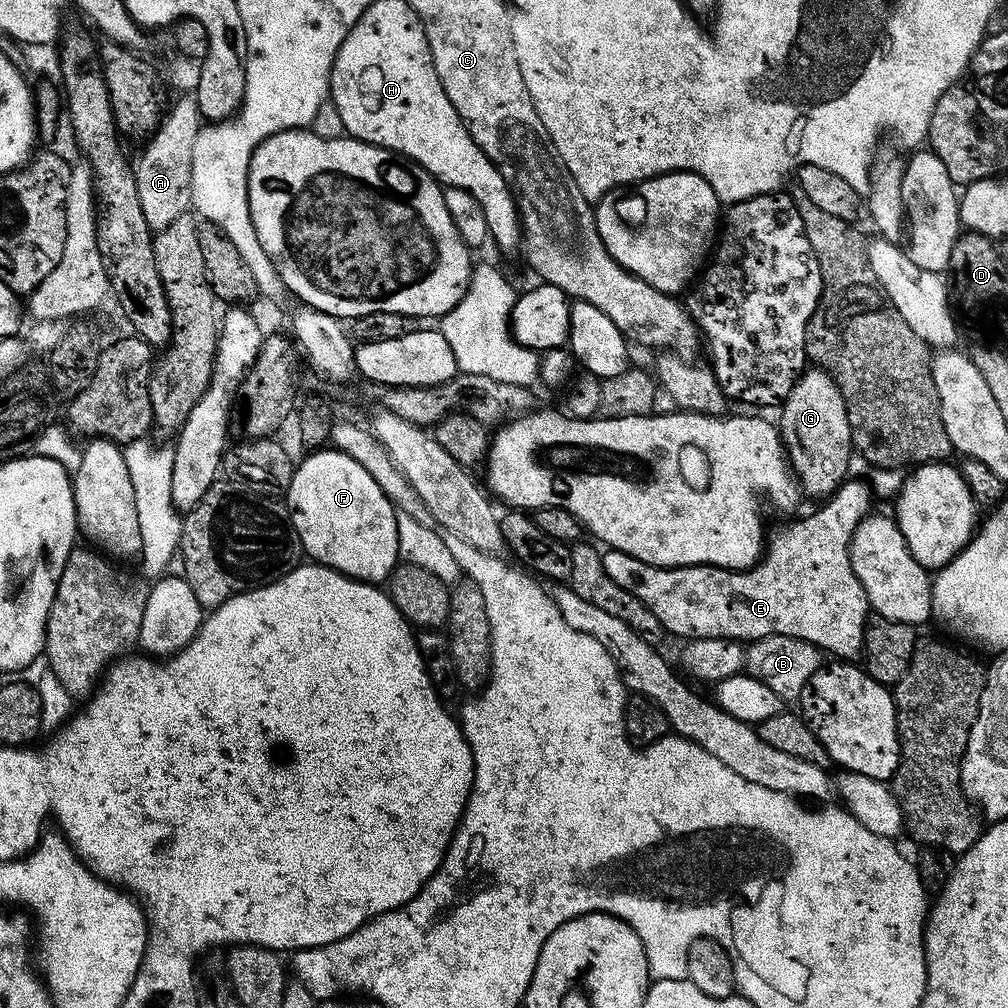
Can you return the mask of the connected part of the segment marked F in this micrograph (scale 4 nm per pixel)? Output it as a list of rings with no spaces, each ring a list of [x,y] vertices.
[[[328,446],[323,450],[309,452],[303,457],[304,461],[297,463],[292,469],[292,481],[286,493],[286,503],[292,517],[292,528],[298,534],[300,547],[308,552],[313,561],[332,568],[343,576],[351,576],[354,580],[363,580],[366,584],[379,585],[387,581],[388,575],[396,568],[400,560],[398,550],[397,509],[391,500],[366,474],[366,466],[354,462],[344,452],[337,452]]]

